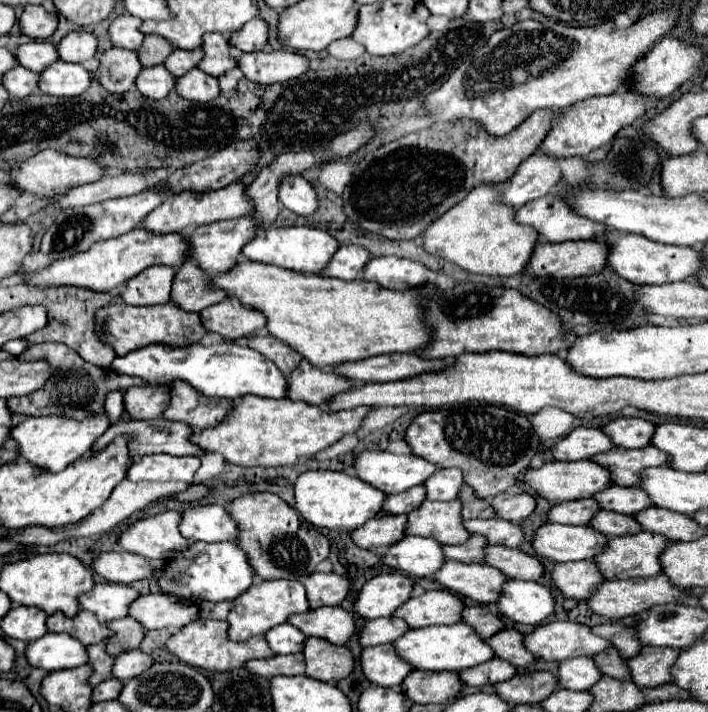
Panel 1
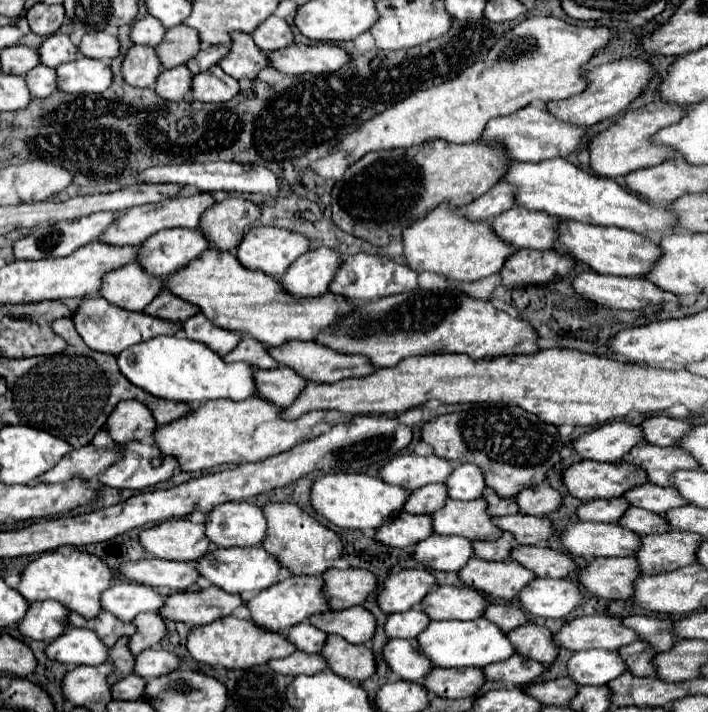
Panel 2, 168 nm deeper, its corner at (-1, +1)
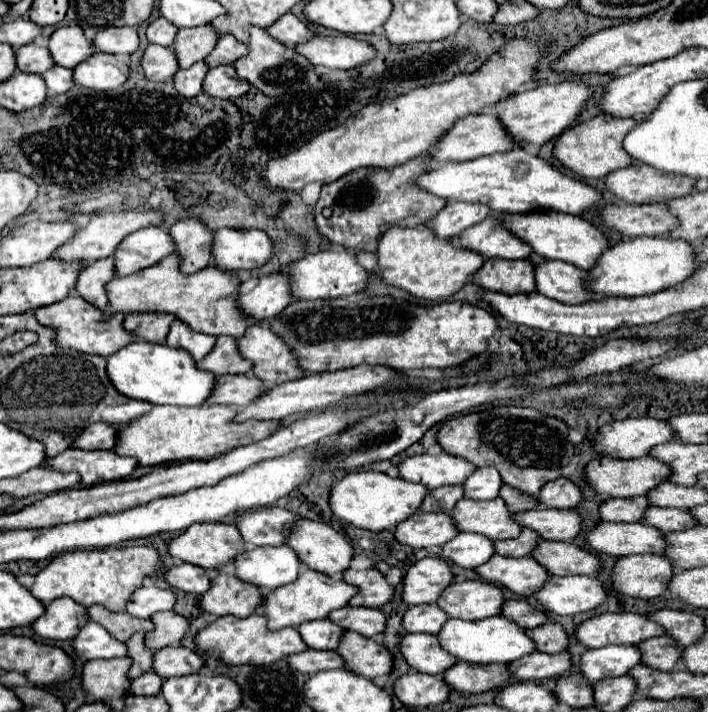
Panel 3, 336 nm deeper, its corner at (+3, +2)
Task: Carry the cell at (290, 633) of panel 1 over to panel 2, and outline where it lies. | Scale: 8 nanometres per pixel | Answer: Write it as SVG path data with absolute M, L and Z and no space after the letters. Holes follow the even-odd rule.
M300 622L300 624L292 626L288 632L288 640L292 644L296 644L298 650L304 650L304 652L322 652L326 638L328 638L328 634L318 630L310 622Z

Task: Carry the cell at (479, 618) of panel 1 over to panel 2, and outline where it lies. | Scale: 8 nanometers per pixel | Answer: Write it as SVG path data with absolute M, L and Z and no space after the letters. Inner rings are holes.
M492 604L492 606L486 608L484 618L492 620L504 632L510 632L510 630L514 630L518 626L524 626L528 622L526 612L516 604Z

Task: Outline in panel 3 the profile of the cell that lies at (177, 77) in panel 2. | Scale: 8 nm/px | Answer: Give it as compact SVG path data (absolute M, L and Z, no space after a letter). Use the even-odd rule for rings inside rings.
M204 61L194 63L188 69L178 69L174 75L174 87L184 97L196 97L202 91L202 79L208 71L208 65Z

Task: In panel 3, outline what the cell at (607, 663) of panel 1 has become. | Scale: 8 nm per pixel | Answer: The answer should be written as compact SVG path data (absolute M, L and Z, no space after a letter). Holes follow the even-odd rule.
M666 635L646 639L636 647L642 655L642 665L654 667L658 671L674 671L680 661L680 649Z

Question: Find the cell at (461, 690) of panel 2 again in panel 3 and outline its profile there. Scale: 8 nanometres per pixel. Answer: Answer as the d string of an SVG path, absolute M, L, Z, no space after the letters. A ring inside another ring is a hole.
M454 663L442 679L450 689L460 693L484 693L502 687L510 675L506 665L474 665L474 663Z

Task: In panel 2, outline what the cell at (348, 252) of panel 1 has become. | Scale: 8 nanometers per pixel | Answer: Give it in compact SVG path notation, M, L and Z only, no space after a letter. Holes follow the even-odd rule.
M328 248L310 250L298 256L278 282L294 298L322 296L328 290L328 280L332 280L332 272L336 272L340 260L340 254Z

